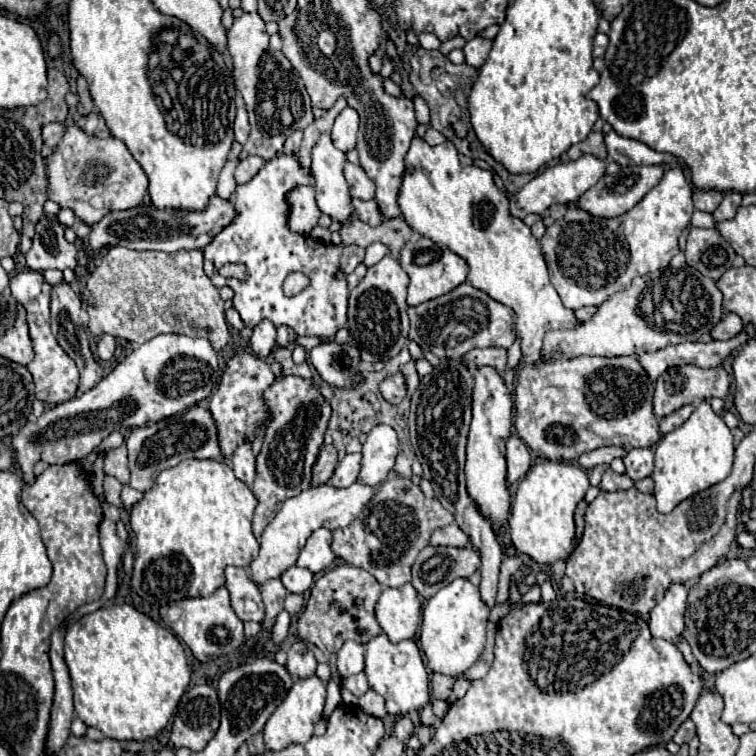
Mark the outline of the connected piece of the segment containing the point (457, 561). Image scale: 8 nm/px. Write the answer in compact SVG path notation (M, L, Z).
M427 545L413 563L411 583L423 599L429 599L457 577L471 577L479 565L479 551L473 547Z

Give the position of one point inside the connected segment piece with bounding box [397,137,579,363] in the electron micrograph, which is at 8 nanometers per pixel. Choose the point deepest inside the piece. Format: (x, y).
(459, 205)

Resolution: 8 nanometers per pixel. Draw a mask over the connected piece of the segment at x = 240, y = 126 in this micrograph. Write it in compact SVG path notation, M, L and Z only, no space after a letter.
M239 97L239 101L237 101L237 117L235 117L235 125L233 125L233 129L235 129L235 139L237 139L239 143L245 143L247 137L249 137L249 129L251 129L251 125L249 125L247 109L245 109L245 103L241 101L241 97Z

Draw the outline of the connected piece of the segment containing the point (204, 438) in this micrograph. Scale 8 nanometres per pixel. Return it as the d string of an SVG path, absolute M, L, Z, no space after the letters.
M195 405L169 419L133 429L131 435L127 437L127 445L133 447L133 457L129 461L129 469L131 469L129 485L137 491L149 491L157 479L157 471L161 473L163 469L175 467L183 459L221 459L223 457L215 419L209 413L209 409L201 405Z

